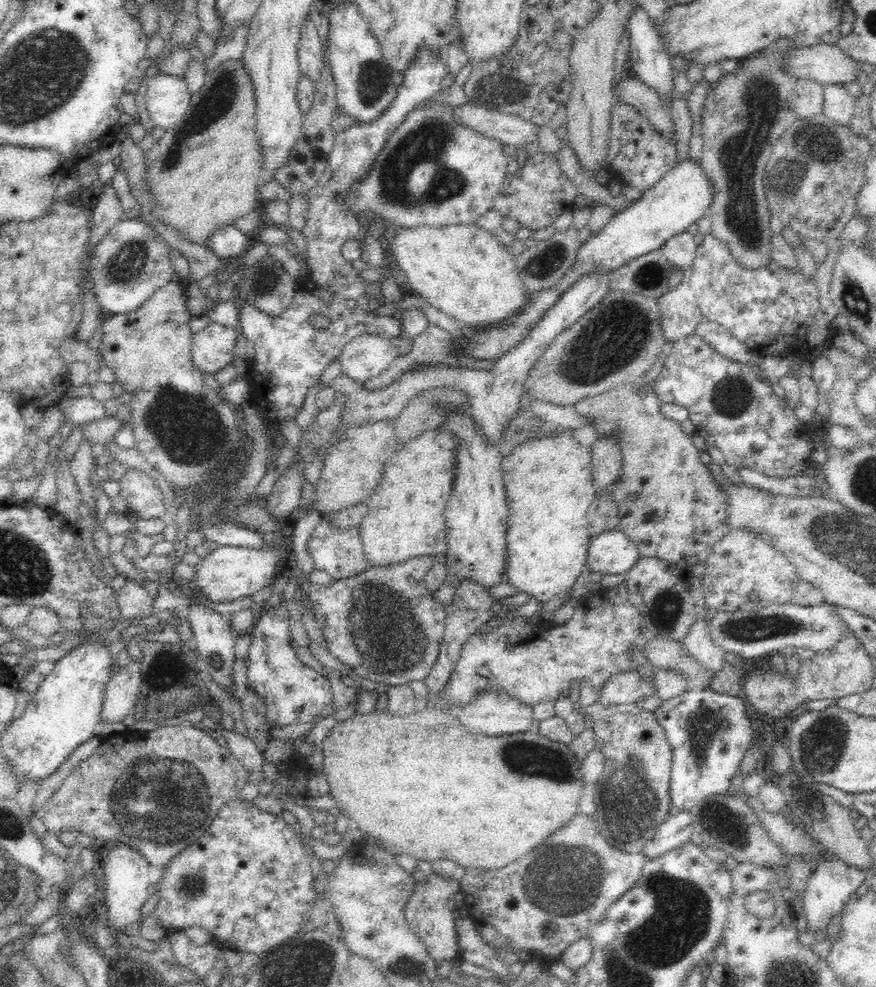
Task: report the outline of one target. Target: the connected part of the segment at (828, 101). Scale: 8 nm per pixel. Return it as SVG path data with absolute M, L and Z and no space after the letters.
M843 85L824 86L823 113L836 124L849 126L855 98L851 97Z

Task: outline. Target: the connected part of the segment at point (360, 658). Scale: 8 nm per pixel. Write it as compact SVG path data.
M432 555L417 556L394 566L371 567L364 573L334 580L328 586L310 583L305 594L316 623L324 633L328 654L350 666L357 678L392 686L406 685L410 680L423 681L436 664L447 615L445 606L434 599L432 591L424 584L427 572L434 564Z

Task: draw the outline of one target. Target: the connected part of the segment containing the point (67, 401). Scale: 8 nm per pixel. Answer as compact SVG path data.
M91 394L83 397L65 395L58 400L57 405L62 411L62 420L78 427L84 427L90 422L106 417L104 403L94 400Z

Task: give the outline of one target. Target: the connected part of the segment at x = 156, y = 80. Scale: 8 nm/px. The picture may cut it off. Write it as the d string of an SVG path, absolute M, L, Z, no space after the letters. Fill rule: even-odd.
M158 73L148 81L145 102L154 126L169 129L182 122L192 96L184 77Z

